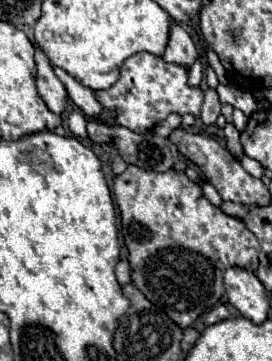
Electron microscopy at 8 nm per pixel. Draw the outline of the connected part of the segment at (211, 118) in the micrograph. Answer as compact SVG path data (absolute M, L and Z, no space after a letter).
M209 88L205 92L205 102L203 102L203 108L201 108L201 120L203 120L203 124L215 124L219 114L221 114L219 96L217 96L215 90Z

